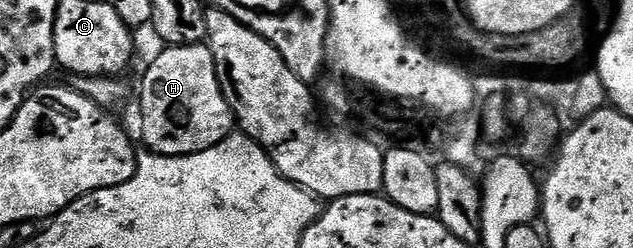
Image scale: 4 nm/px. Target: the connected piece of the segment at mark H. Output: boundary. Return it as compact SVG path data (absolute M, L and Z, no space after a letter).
M209 44L171 45L163 48L163 50L163 53L147 67L146 74L142 77L142 137L146 140L145 148L149 152L157 153L159 157L183 157L184 155L192 155L193 153L204 151L213 145L218 145L225 137L230 136L236 122L233 113L230 111L230 105L226 101L226 96L222 94L222 88L218 82L218 68L214 62L214 56Z

